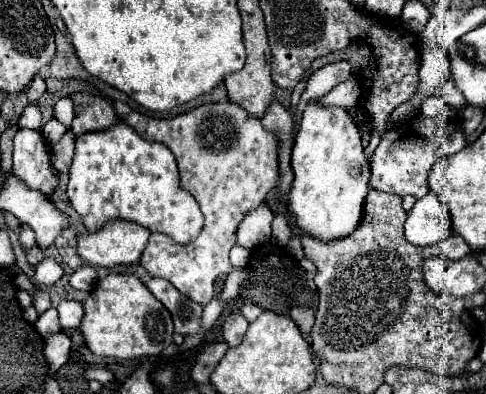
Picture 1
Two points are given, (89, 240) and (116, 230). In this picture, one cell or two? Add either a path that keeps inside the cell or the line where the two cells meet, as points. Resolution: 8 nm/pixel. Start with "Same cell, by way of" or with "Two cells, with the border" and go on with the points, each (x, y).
Same cell, by way of (103, 237)

